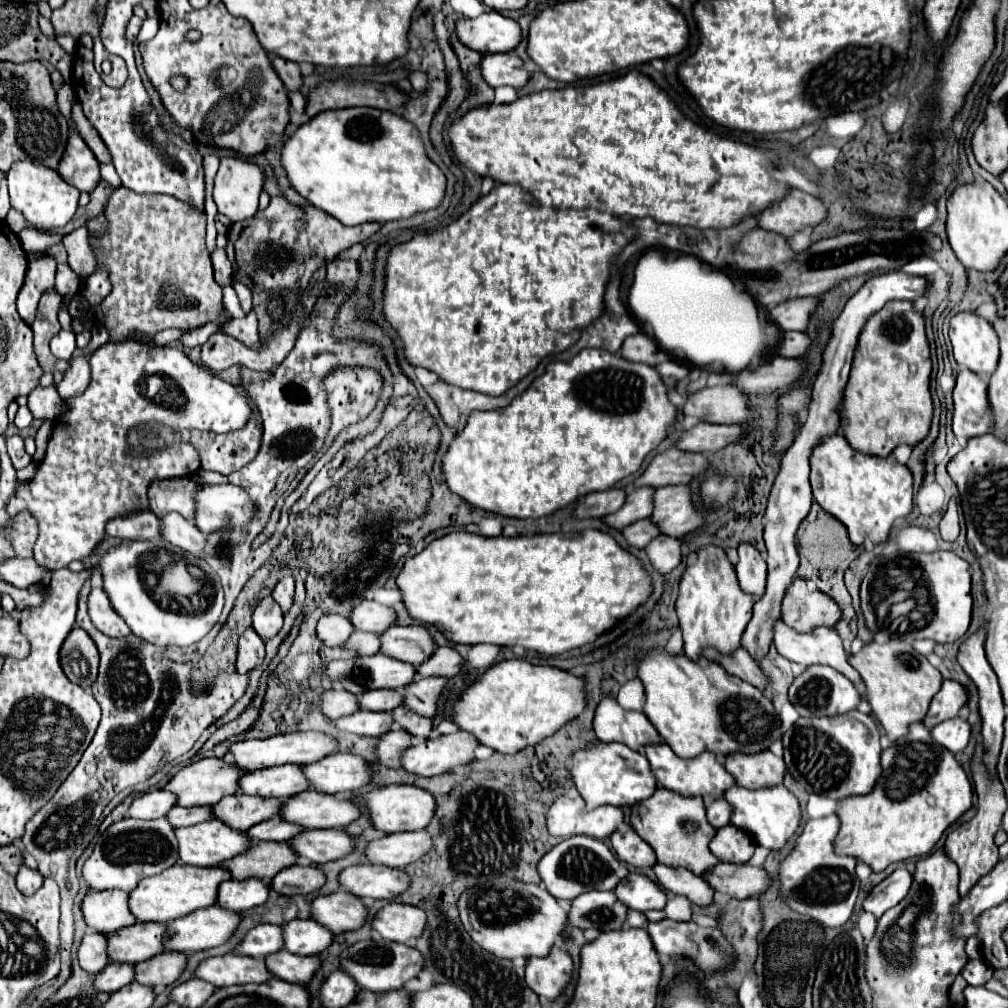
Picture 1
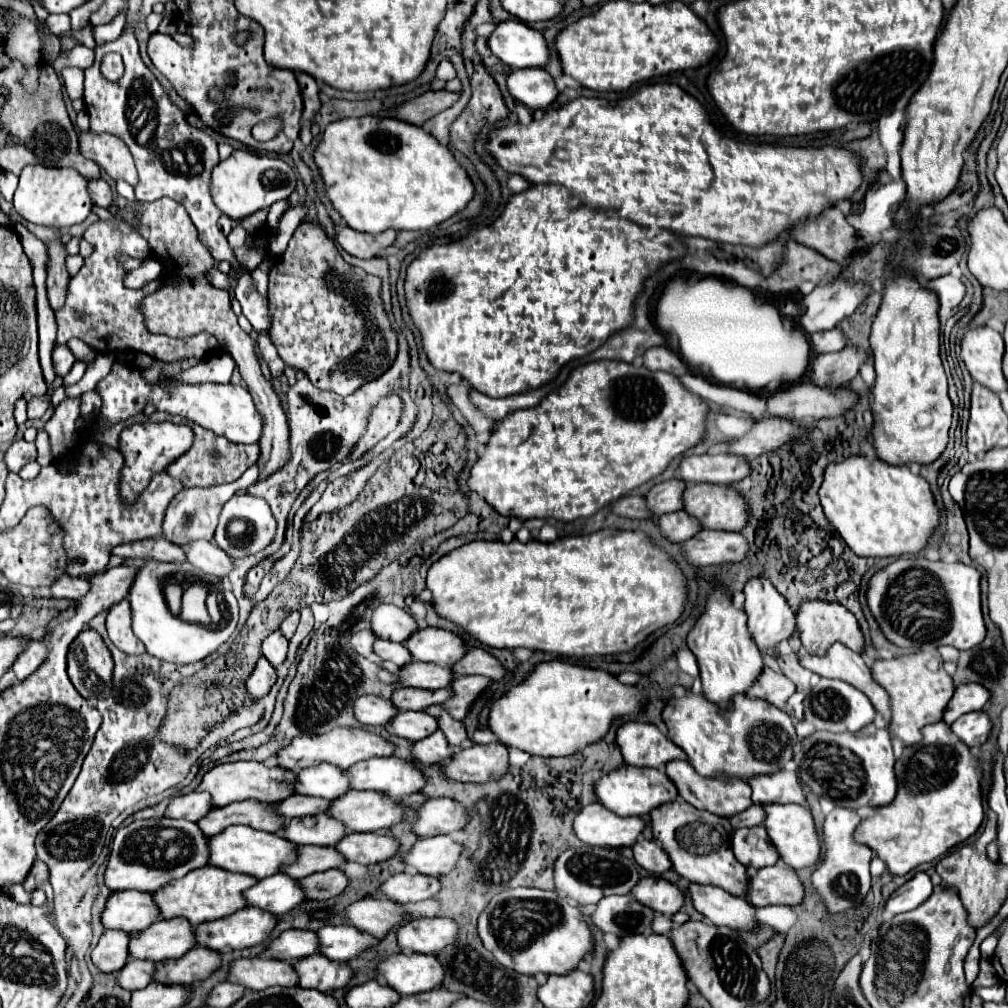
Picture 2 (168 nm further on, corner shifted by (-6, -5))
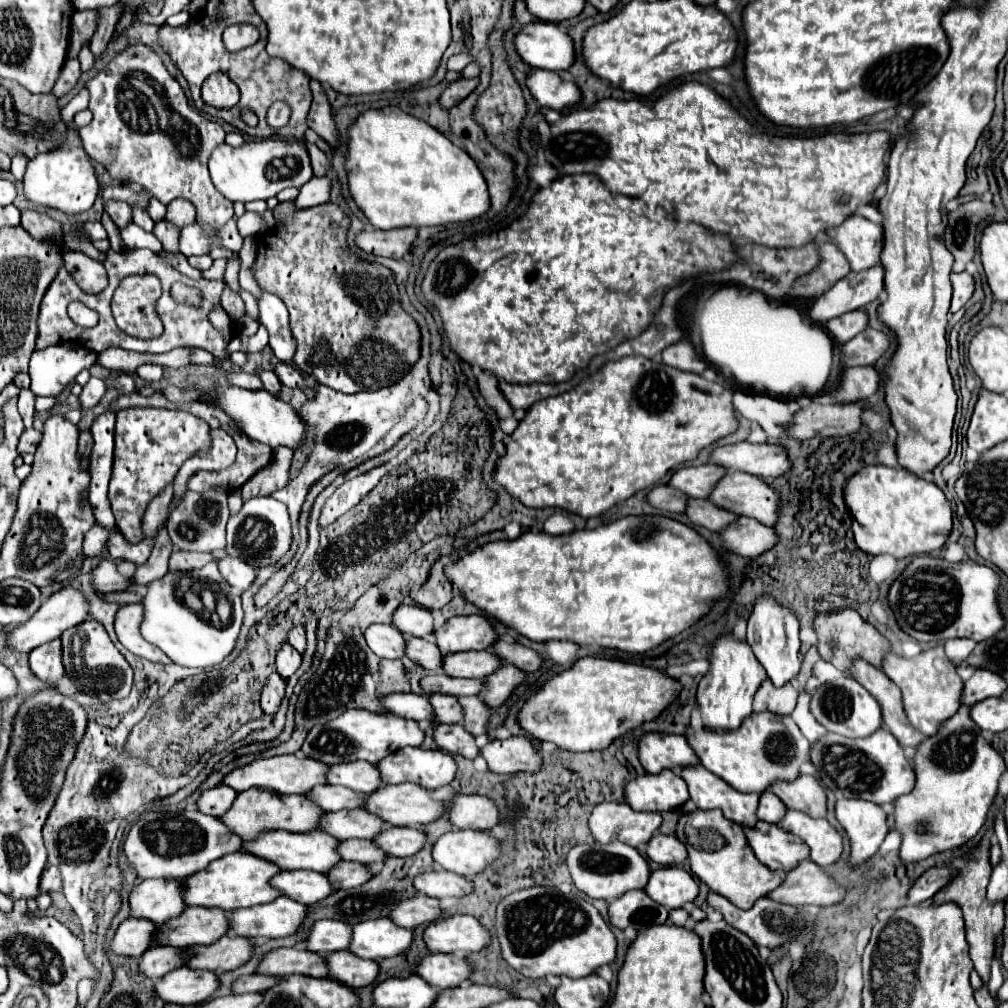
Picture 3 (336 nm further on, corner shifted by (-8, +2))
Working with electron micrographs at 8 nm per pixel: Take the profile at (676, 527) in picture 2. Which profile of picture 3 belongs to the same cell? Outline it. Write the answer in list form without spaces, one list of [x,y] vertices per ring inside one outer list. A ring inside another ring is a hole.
[[[689,500],[687,516],[693,524],[705,526],[715,532],[721,532],[721,528],[727,528],[733,520],[739,518],[731,512],[725,512],[723,508],[717,508],[711,500]]]

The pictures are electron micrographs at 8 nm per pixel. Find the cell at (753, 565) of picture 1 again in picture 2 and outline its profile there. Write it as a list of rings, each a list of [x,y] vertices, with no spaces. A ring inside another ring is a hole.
[[[755,577],[745,583],[745,613],[749,617],[749,631],[759,647],[767,655],[777,655],[777,643],[787,639],[795,629],[795,613],[787,605],[787,599],[775,591],[773,583],[765,577]]]

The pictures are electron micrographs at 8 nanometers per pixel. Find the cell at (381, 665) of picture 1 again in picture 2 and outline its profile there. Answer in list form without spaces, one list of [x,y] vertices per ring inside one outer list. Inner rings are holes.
[[[411,661],[399,667],[399,671],[395,671],[393,677],[395,677],[395,683],[399,683],[401,687],[417,687],[417,689],[449,687],[453,679],[451,669],[443,669],[439,665],[419,663],[419,661]]]

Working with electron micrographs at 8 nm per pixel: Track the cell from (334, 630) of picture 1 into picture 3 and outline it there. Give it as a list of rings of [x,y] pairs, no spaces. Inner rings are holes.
[[[373,624],[365,632],[365,640],[379,658],[403,658],[405,656],[405,634],[399,632],[395,626]]]

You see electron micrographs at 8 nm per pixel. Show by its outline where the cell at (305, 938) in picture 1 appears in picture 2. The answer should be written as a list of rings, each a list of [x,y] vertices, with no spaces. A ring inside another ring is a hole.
[[[327,925],[317,931],[319,953],[331,961],[349,961],[367,947],[375,945],[377,939],[357,931],[351,925]]]

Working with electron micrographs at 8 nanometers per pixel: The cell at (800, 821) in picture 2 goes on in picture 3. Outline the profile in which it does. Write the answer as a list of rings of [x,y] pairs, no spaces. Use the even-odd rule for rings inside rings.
[[[787,810],[779,828],[799,836],[811,848],[811,860],[823,868],[835,864],[843,852],[843,836],[825,820],[811,818],[797,810]]]

